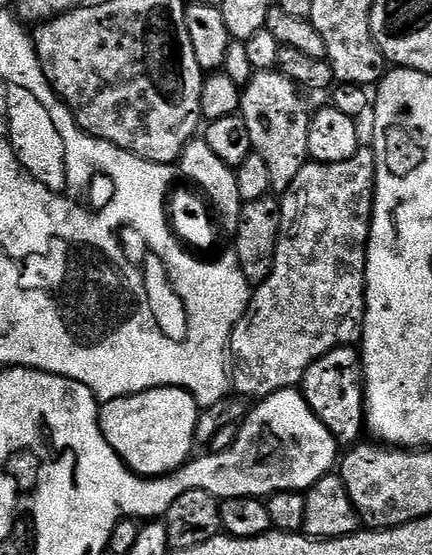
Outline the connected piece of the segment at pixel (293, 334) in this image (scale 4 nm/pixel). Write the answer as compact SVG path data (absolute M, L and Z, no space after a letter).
M360 148L352 160L340 160L340 164L324 164L323 162L307 161L304 168L300 168L300 176L292 180L290 189L281 195L282 215L280 216L280 236L276 244L274 257L274 271L264 280L261 286L253 291L250 304L242 313L242 318L230 333L229 357L232 359L232 386L241 397L247 400L261 400L269 394L281 390L295 389L302 378L328 352L338 346L354 346L362 341L362 321L366 315L366 246L370 242L370 219L374 216L374 151L370 148Z

